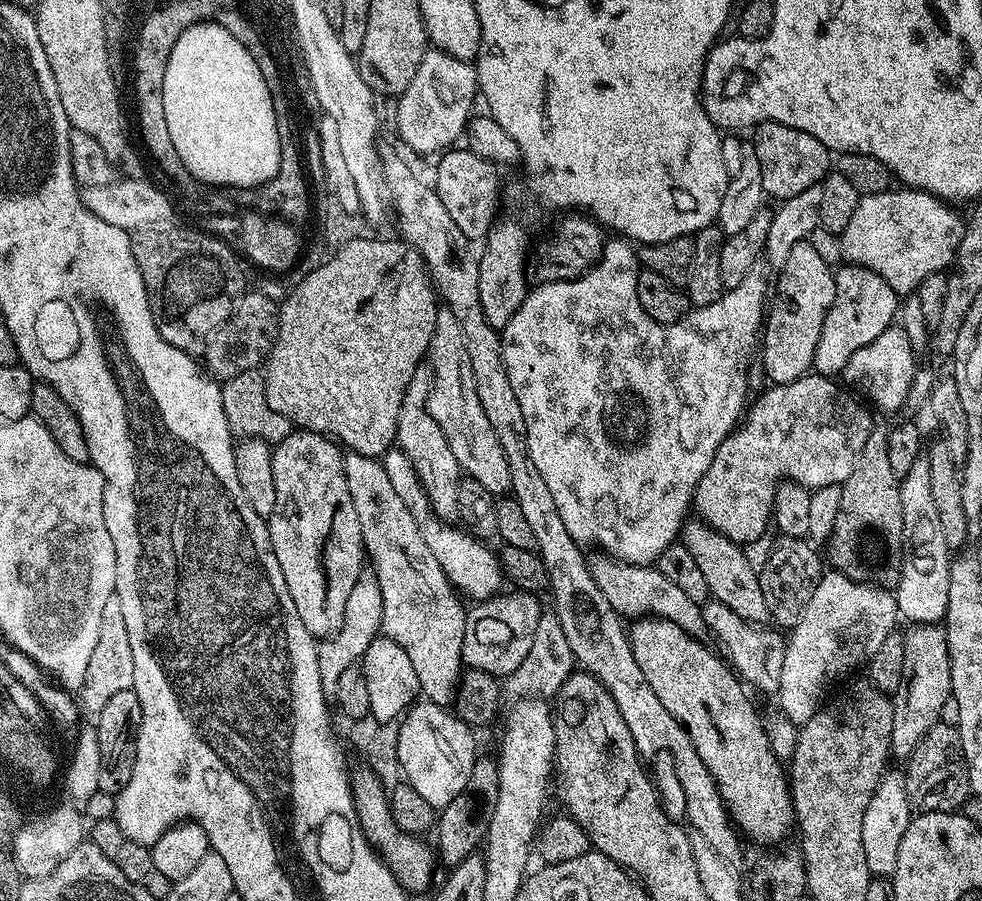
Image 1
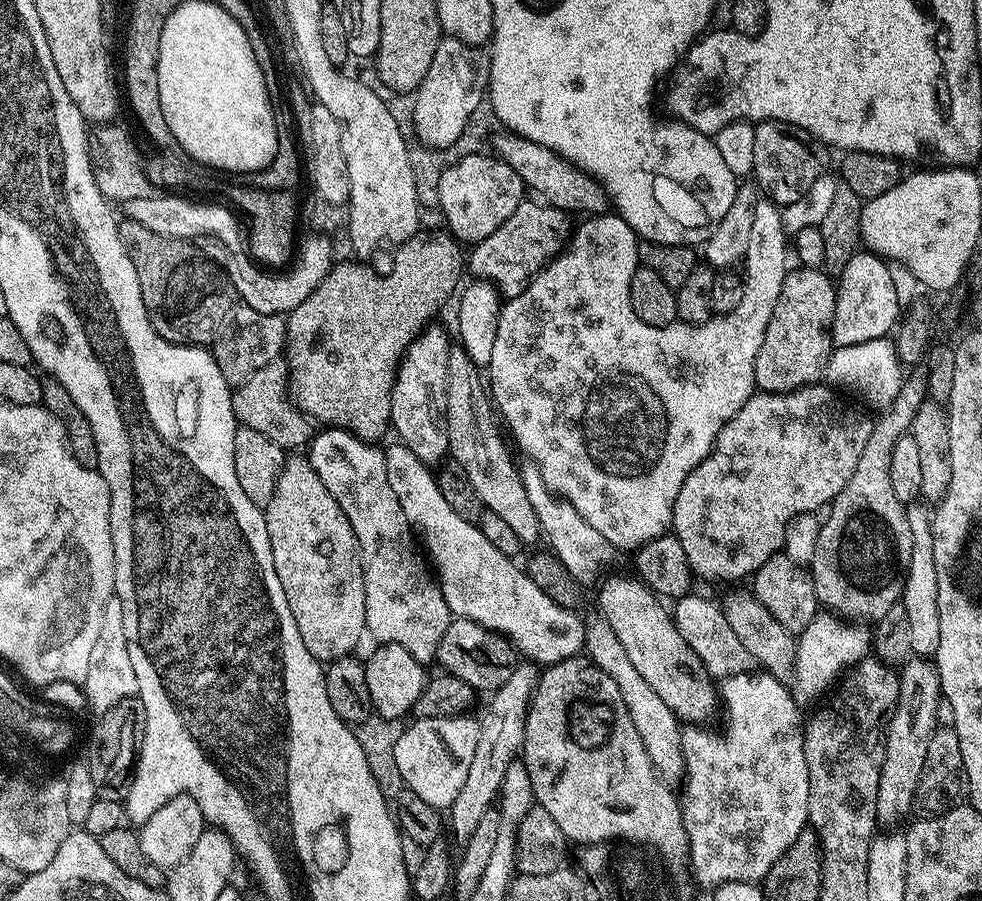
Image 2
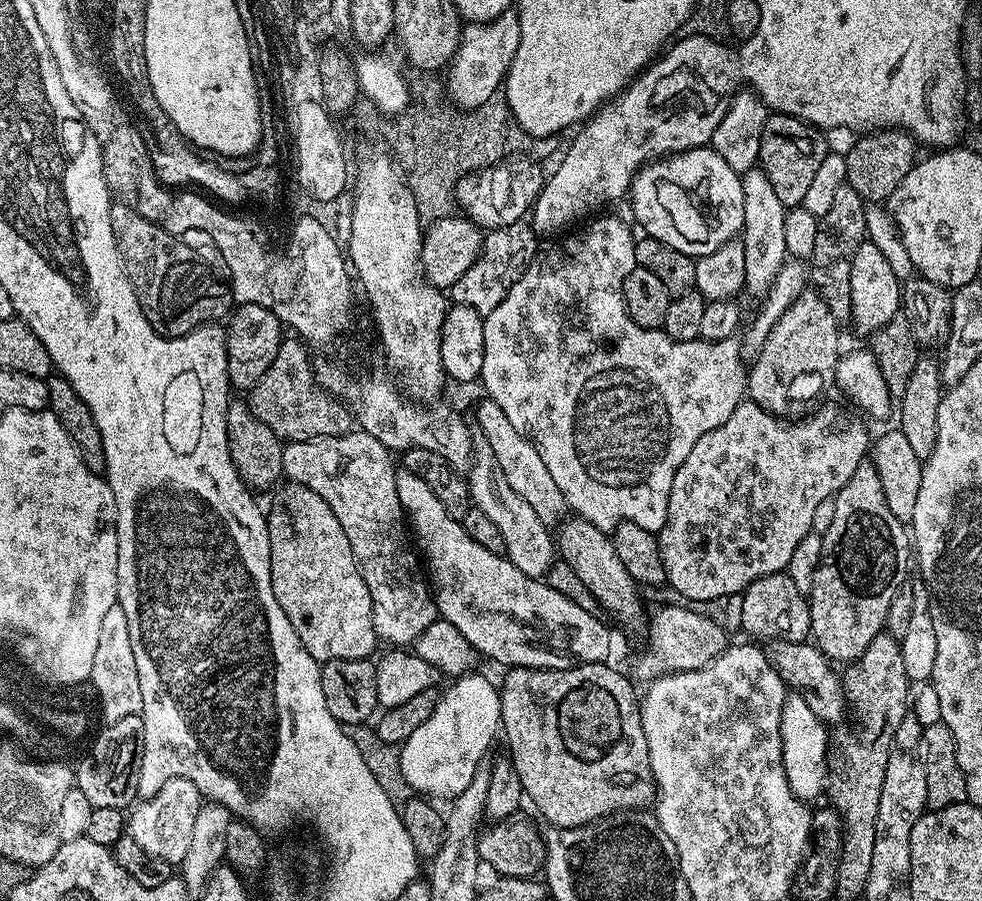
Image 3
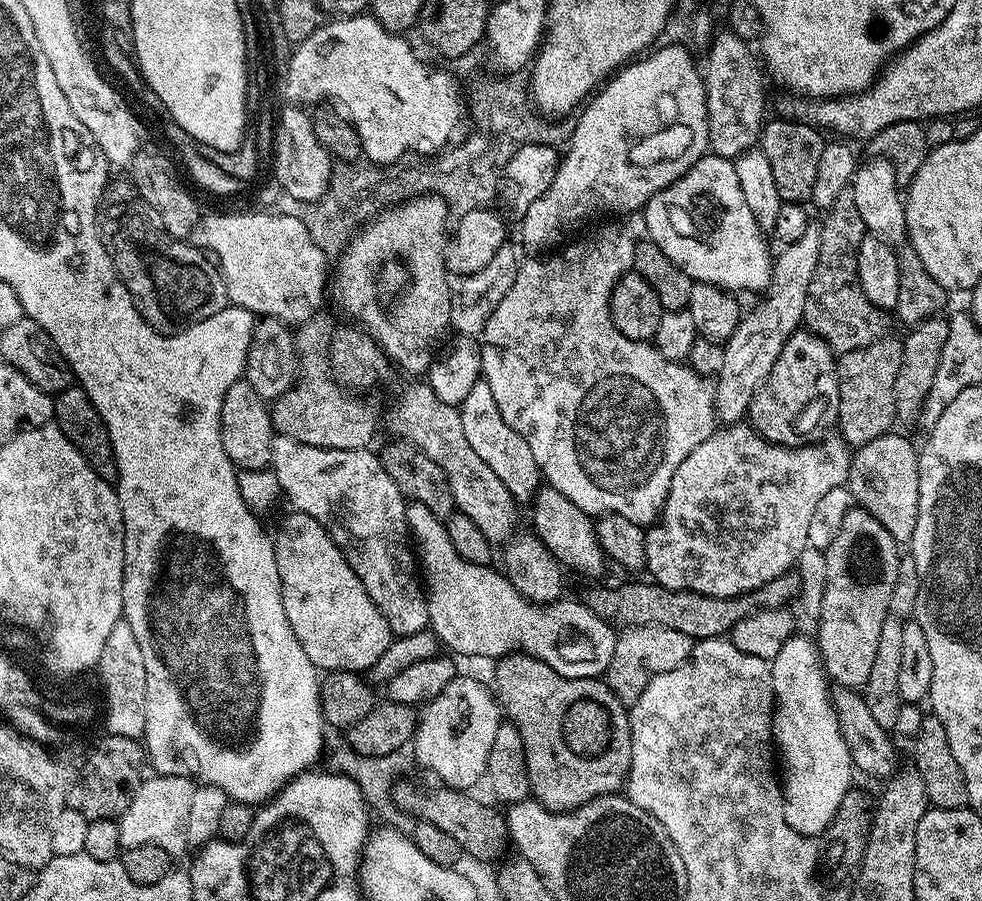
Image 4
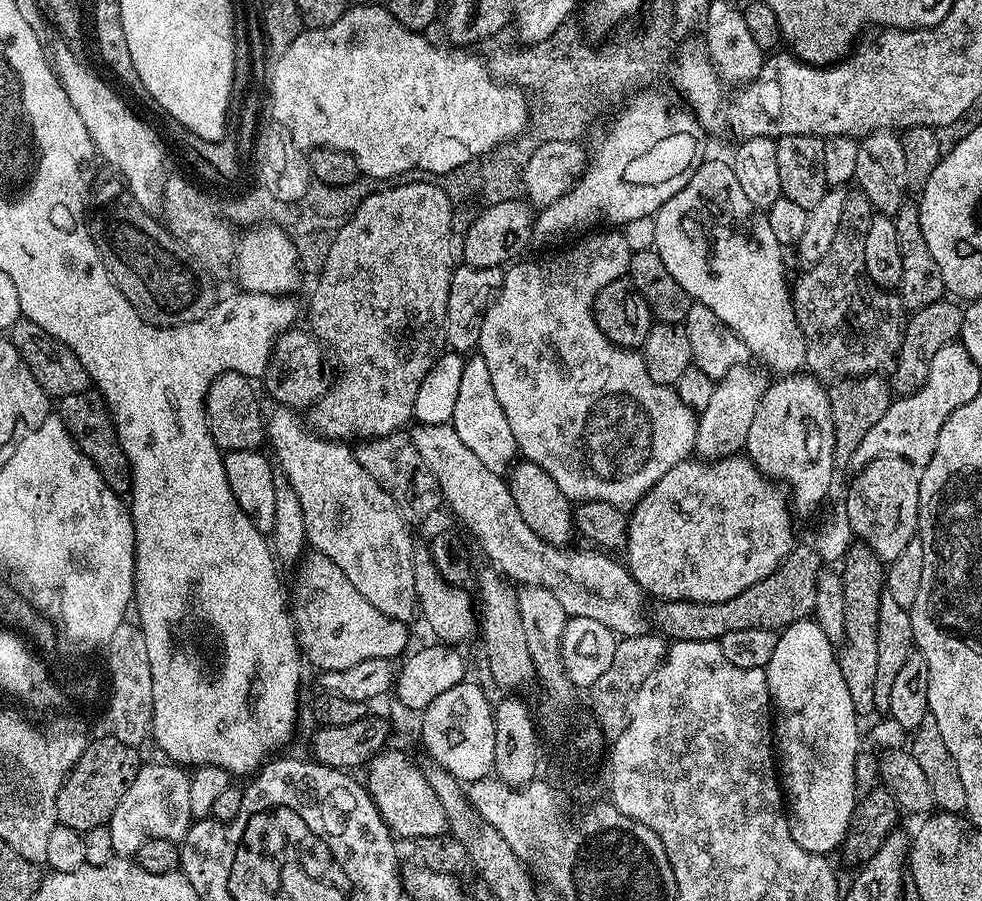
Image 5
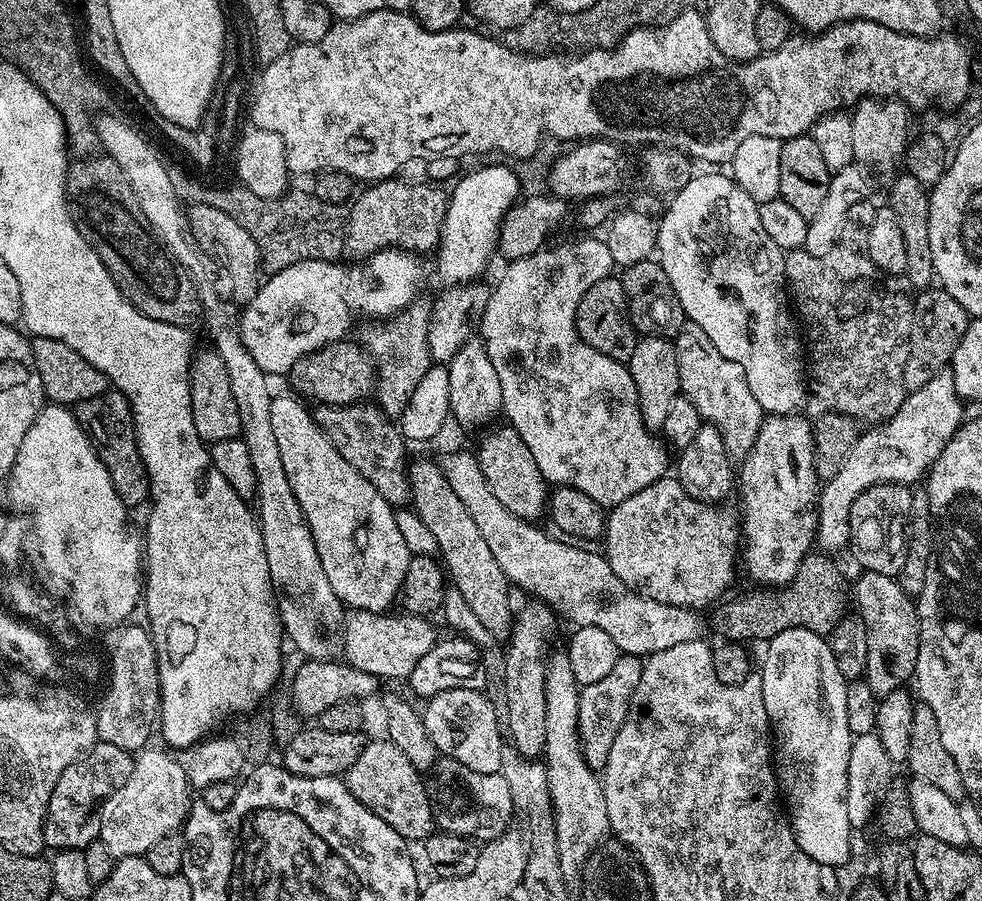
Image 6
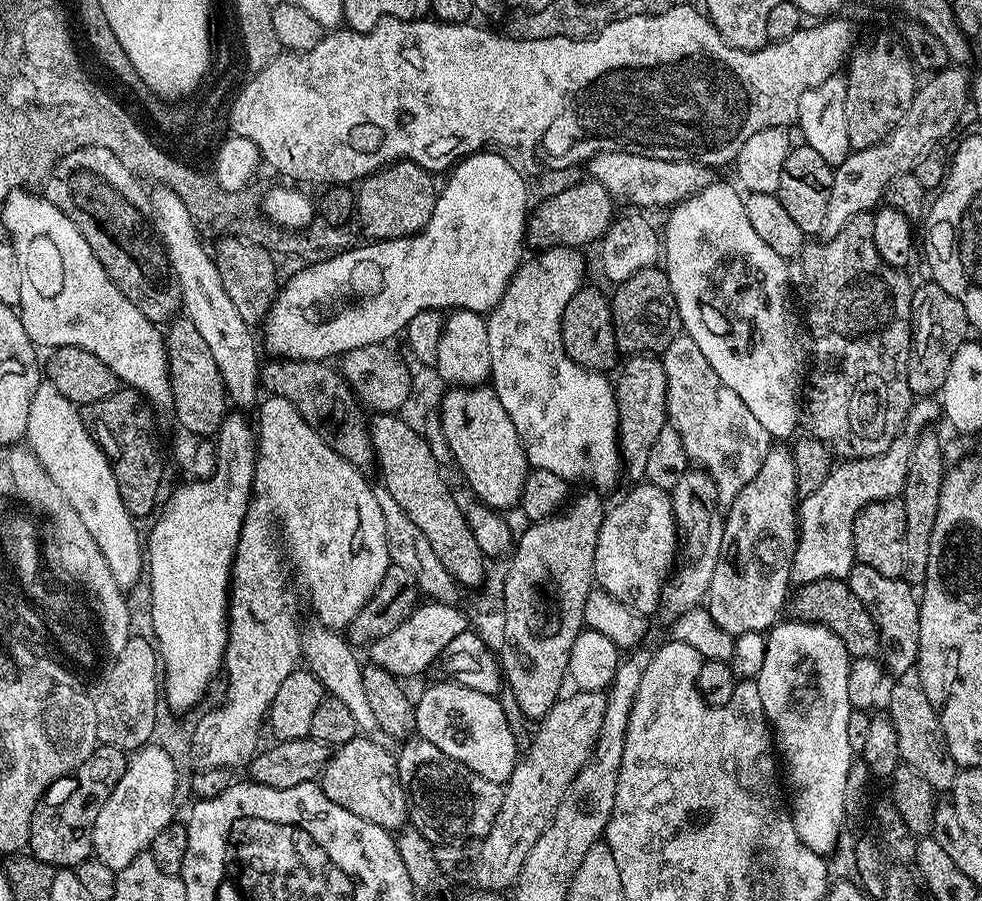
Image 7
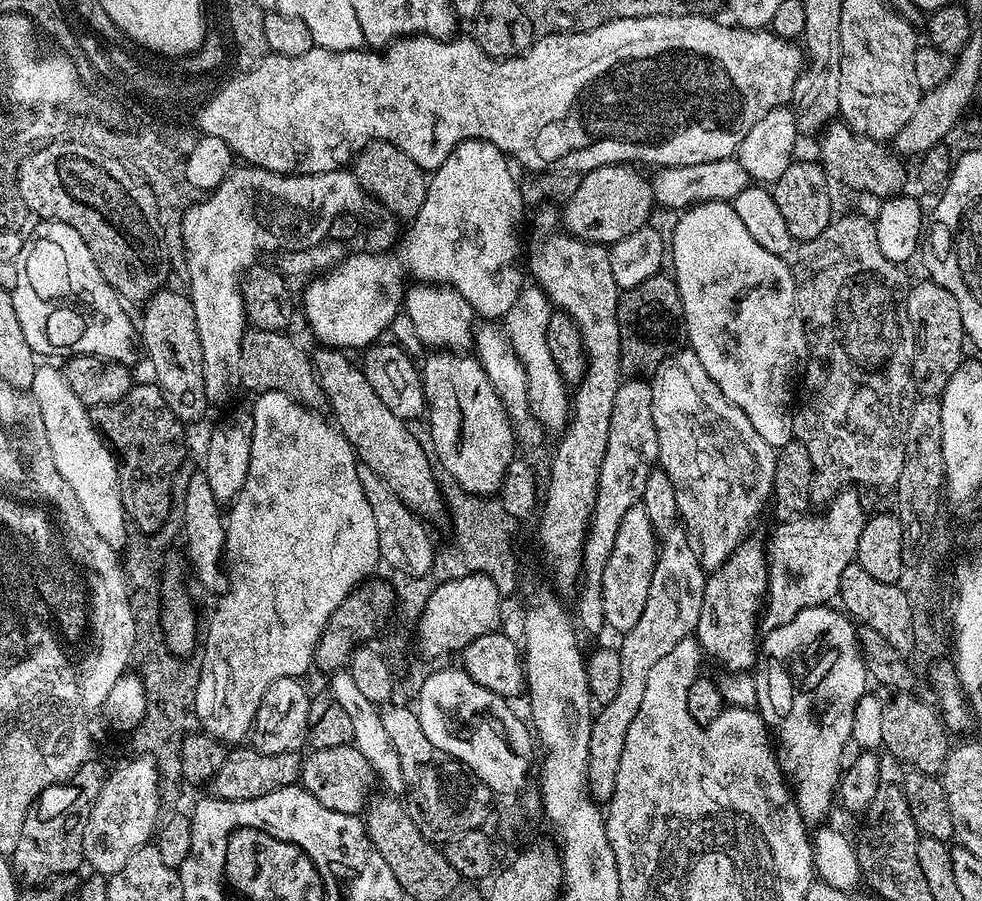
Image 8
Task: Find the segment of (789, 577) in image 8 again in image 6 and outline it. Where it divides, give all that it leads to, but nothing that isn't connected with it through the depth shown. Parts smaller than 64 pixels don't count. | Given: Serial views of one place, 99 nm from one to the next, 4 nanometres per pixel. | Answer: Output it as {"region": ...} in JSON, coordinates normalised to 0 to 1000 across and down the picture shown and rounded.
{"region":[[[968,410],[956,412],[943,427],[926,434],[919,446],[919,451],[911,456],[904,467],[899,471],[887,472],[873,485],[866,504],[849,531],[838,536],[832,552],[834,566],[834,579],[831,585],[832,607],[843,615],[851,615],[851,612],[862,608],[867,600],[865,593],[866,563],[869,562],[874,548],[880,546],[888,538],[897,536],[930,538],[931,534],[937,534],[944,527],[955,505],[962,498],[963,491],[973,482],[977,463],[981,461],[981,441],[975,433],[974,416]]]}

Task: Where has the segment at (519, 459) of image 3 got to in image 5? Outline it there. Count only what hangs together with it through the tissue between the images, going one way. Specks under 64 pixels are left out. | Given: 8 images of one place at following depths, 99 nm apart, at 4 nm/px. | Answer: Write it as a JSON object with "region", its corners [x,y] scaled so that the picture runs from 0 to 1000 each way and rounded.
{"region":[[[488,393],[478,394],[474,398],[466,443],[462,446],[462,459],[458,469],[470,493],[480,498],[496,521],[509,528],[520,521],[527,506],[523,482],[519,478],[519,468],[515,468],[515,458],[511,456],[507,441],[503,438],[499,410]]]}

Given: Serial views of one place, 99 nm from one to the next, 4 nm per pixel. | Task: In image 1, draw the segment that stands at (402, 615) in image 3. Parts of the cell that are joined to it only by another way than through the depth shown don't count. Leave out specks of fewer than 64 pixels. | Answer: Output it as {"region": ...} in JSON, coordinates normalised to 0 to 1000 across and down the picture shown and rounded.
{"region":[[[354,502],[350,506],[350,525],[360,566],[365,570],[371,610],[377,618],[377,630],[378,626],[380,630],[378,634],[389,655],[387,695],[390,705],[396,706],[398,710],[405,713],[405,717],[409,717],[409,721],[413,721],[418,736],[422,739],[422,748],[426,748],[431,776],[449,784],[459,782],[464,760],[468,758],[470,749],[474,671],[468,671],[469,663],[454,642],[450,628],[446,628],[446,619],[438,615],[438,606],[434,606],[434,597],[430,597],[430,588],[426,588],[422,570],[418,570],[418,566],[413,566],[409,558],[409,553],[401,548],[401,539],[397,539],[397,531],[393,531],[390,514],[382,506]]]}

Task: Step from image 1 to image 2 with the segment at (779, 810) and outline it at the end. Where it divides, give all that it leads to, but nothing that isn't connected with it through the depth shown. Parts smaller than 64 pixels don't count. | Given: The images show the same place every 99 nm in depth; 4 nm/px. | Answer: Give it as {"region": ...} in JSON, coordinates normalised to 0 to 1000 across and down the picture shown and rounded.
{"region":[[[647,638],[619,639],[610,645],[610,683],[629,704],[637,730],[649,741],[650,748],[658,752],[666,770],[682,784],[688,796],[697,801],[719,801],[731,790],[731,768],[727,762],[726,751],[721,749],[711,726],[699,717],[699,708],[688,698],[688,689],[678,674],[677,667],[656,649]]]}

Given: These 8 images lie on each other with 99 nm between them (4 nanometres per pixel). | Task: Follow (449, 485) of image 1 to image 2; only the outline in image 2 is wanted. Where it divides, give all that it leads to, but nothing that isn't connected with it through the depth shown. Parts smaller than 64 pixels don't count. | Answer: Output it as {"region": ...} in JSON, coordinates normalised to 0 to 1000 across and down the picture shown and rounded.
{"region":[[[444,357],[437,358],[411,391],[403,412],[401,433],[398,434],[398,474],[405,482],[404,487],[437,517],[451,514],[457,505],[453,451],[458,386],[455,371]]]}

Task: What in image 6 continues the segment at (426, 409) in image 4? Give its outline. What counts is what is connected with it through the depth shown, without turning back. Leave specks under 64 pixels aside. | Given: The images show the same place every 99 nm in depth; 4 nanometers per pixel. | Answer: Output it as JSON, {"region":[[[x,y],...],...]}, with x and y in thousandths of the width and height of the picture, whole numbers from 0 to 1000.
{"region":[[[462,502],[448,516],[517,644],[538,657],[536,659],[560,671],[567,683],[580,688],[584,696],[609,695],[609,699],[621,704],[634,727],[653,730],[718,705],[719,688],[713,685],[716,683],[710,676],[682,673],[653,661],[621,633],[621,624],[614,614],[597,610],[598,607],[573,598],[566,599],[552,593],[545,580],[519,570],[499,546],[488,509],[482,503]]]}

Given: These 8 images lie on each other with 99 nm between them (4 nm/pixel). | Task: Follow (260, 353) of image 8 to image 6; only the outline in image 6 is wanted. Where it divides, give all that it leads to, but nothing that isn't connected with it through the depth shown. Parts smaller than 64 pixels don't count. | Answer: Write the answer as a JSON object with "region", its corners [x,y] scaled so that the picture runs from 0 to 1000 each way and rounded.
{"region":[[[373,446],[325,450],[319,456],[319,465],[349,511],[369,526],[395,559],[405,564],[419,552],[414,527],[415,495],[406,474],[393,466],[391,457],[384,450],[377,450]]]}

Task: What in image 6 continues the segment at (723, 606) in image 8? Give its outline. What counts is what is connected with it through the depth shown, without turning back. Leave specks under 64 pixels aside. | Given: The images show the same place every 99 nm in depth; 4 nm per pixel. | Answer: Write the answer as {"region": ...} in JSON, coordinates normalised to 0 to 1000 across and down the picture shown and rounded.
{"region":[[[803,459],[800,462],[779,461],[776,473],[772,477],[772,486],[768,486],[768,495],[762,501],[761,506],[757,507],[755,517],[752,519],[752,546],[754,542],[754,559],[758,563],[754,588],[756,592],[756,630],[762,634],[762,639],[766,644],[771,644],[771,649],[785,650],[789,654],[796,653],[813,637],[817,624],[823,618],[824,613],[828,612],[831,600],[831,585],[834,579],[834,566],[832,564],[833,552],[833,529],[831,527],[831,485],[829,483],[829,471],[825,465],[815,462],[819,459]]]}

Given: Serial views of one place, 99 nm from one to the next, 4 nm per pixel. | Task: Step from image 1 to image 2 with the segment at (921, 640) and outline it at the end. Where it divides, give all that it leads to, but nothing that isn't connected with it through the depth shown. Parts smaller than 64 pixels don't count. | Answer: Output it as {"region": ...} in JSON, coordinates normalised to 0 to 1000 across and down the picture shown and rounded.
{"region":[[[930,730],[925,734],[915,743],[914,749],[916,751],[916,765],[914,766],[914,779],[912,780],[912,787],[910,792],[906,797],[904,802],[904,814],[902,815],[902,828],[900,829],[900,845],[896,851],[896,862],[894,863],[894,895],[892,896],[892,909],[897,916],[900,917],[912,917],[916,909],[924,903],[925,900],[930,900],[933,890],[933,878],[935,877],[935,868],[939,863],[939,850],[943,850],[943,828],[947,828],[947,819],[953,814],[955,807],[955,800],[953,800],[953,794],[956,792],[957,786],[959,790],[959,774],[957,771],[957,754],[953,747],[953,738],[948,731],[945,730]]]}

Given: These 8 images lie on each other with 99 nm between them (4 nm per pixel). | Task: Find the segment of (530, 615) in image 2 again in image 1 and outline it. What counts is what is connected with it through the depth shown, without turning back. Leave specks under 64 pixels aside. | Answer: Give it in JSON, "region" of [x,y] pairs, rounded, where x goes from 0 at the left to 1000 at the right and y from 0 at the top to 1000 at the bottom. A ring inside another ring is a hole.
{"region":[[[400,495],[391,503],[389,514],[393,522],[393,531],[397,531],[397,539],[401,539],[401,548],[409,553],[409,558],[418,570],[422,570],[422,579],[426,579],[426,588],[430,588],[430,597],[434,597],[434,606],[438,606],[438,615],[446,619],[446,628],[454,637],[454,642],[474,663],[482,661],[482,667],[499,666],[510,656],[511,636],[509,623],[504,612],[500,613],[492,598],[486,598],[478,589],[456,579],[449,579],[440,570],[433,555],[432,542],[413,506],[406,495]],[[464,585],[464,586],[460,586]],[[474,657],[474,658],[473,658]]]}

